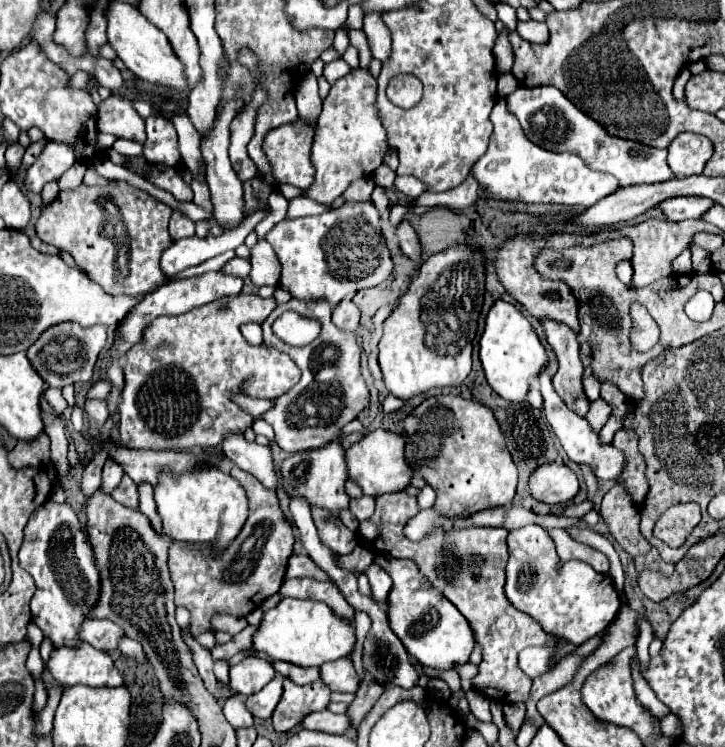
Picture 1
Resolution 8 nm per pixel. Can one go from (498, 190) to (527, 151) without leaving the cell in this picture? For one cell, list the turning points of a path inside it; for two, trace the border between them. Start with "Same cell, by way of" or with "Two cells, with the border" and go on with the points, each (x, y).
Same cell, by way of (508, 171)

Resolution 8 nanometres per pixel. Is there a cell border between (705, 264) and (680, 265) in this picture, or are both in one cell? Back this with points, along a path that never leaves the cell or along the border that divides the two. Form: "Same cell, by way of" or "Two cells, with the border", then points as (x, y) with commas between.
Two cells, with the border (688, 249), (691, 251), (693, 267), (692, 273)

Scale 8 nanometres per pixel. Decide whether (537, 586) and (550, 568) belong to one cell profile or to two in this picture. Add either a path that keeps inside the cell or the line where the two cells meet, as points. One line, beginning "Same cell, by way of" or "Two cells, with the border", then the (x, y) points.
Same cell, by way of (544, 577)

